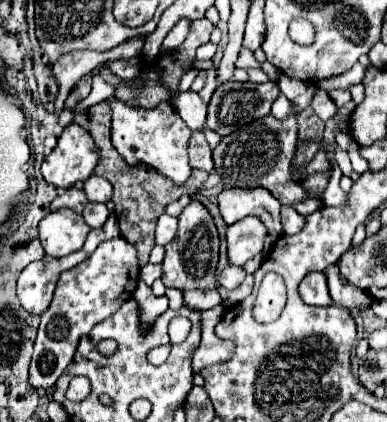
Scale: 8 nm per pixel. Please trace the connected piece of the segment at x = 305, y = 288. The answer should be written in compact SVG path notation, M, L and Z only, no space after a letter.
M308 273L300 281L300 297L306 305L318 305L318 307L332 305L332 297L328 293L326 277L322 273Z

